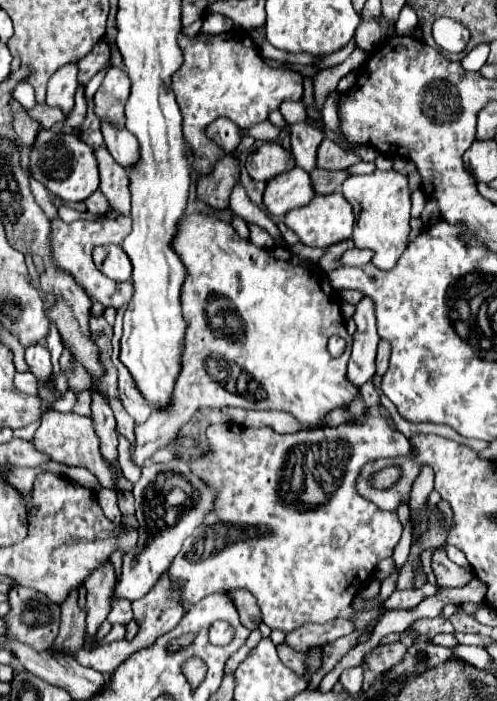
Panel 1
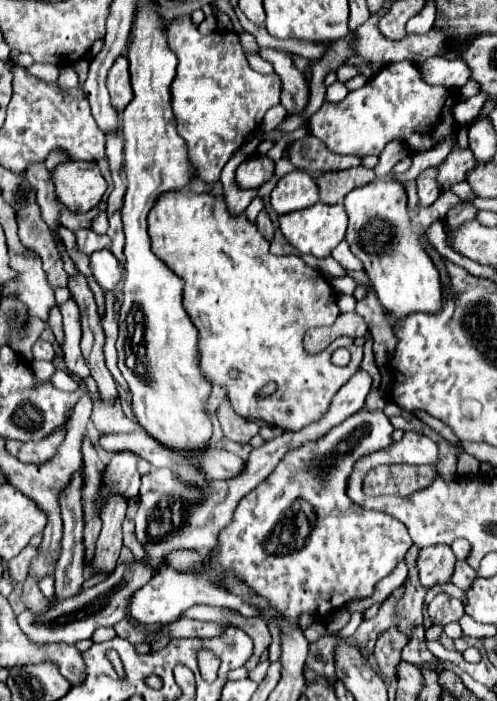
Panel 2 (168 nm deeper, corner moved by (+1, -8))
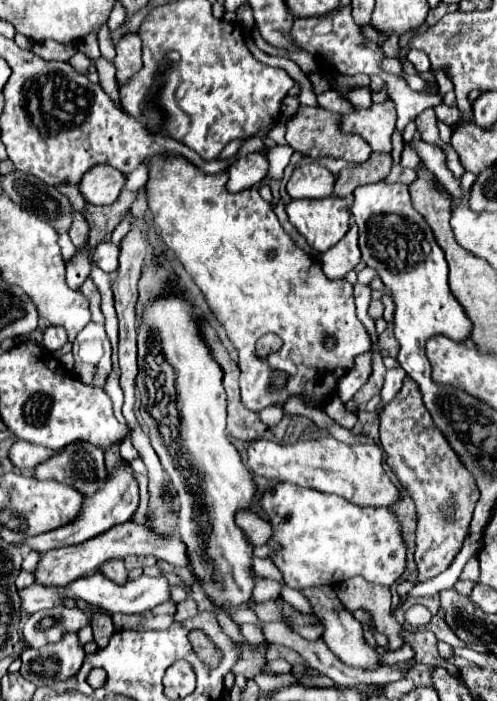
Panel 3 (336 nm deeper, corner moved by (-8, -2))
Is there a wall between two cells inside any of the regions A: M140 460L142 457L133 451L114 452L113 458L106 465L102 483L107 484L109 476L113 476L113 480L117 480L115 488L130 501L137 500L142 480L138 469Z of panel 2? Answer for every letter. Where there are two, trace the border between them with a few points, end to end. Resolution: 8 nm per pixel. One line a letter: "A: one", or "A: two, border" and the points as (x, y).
A: one

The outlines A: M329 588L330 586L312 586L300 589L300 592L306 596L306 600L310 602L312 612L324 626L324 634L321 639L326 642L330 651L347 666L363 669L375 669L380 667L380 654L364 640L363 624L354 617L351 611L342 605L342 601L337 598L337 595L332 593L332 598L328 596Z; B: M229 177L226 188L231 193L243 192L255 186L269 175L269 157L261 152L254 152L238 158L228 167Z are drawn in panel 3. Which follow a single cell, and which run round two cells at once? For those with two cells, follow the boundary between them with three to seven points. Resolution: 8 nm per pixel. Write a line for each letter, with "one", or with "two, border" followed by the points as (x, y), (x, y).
A: one
B: one

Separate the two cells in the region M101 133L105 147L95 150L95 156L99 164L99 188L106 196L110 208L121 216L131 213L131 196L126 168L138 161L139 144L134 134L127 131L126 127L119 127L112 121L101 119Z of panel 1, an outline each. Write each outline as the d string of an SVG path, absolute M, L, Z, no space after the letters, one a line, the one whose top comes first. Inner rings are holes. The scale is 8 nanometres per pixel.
M101 119L100 127L107 152L117 164L126 169L138 161L139 144L134 134L107 119Z
M106 147L95 150L99 164L99 188L110 208L121 216L131 213L131 196L126 169L117 164Z

